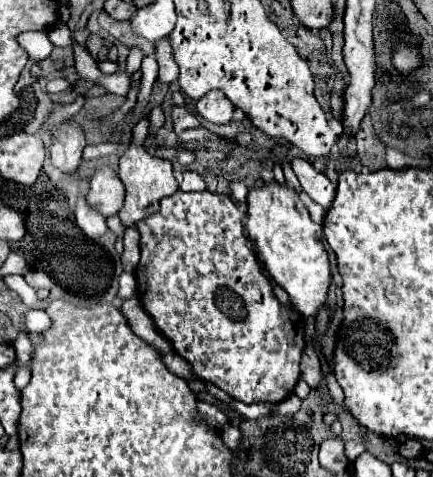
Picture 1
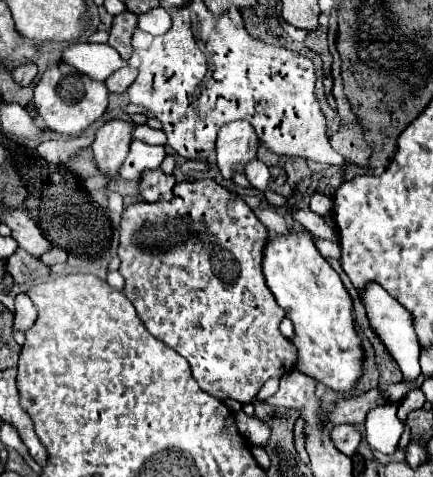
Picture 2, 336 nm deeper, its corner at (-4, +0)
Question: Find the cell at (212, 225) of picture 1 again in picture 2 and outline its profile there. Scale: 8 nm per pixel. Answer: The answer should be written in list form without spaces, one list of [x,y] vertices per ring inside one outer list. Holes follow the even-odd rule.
[[[196,180],[196,182],[178,182],[174,186],[174,198],[170,202],[154,202],[154,204],[148,204],[148,202],[136,202],[132,206],[128,206],[122,214],[122,220],[120,220],[120,248],[118,248],[118,256],[122,260],[120,264],[120,274],[126,278],[126,286],[124,286],[124,294],[126,298],[134,304],[140,320],[144,322],[144,326],[148,328],[148,332],[156,338],[160,338],[162,342],[170,344],[170,348],[174,348],[180,356],[184,356],[192,368],[192,376],[196,378],[198,386],[208,392],[210,396],[218,398],[218,400],[226,400],[226,398],[232,398],[232,400],[238,400],[242,404],[246,402],[252,402],[258,394],[258,390],[264,386],[266,380],[270,378],[282,378],[284,374],[288,374],[294,366],[296,366],[296,346],[286,338],[282,336],[280,332],[280,322],[284,318],[284,310],[278,306],[274,294],[270,292],[270,288],[266,286],[264,282],[264,274],[262,274],[262,268],[260,268],[260,262],[262,262],[262,250],[264,250],[264,244],[268,240],[268,230],[262,226],[262,222],[254,216],[254,212],[248,208],[248,204],[228,192],[224,186],[216,184],[214,180]],[[234,262],[238,264],[238,274],[236,274],[236,268],[232,266]]]

